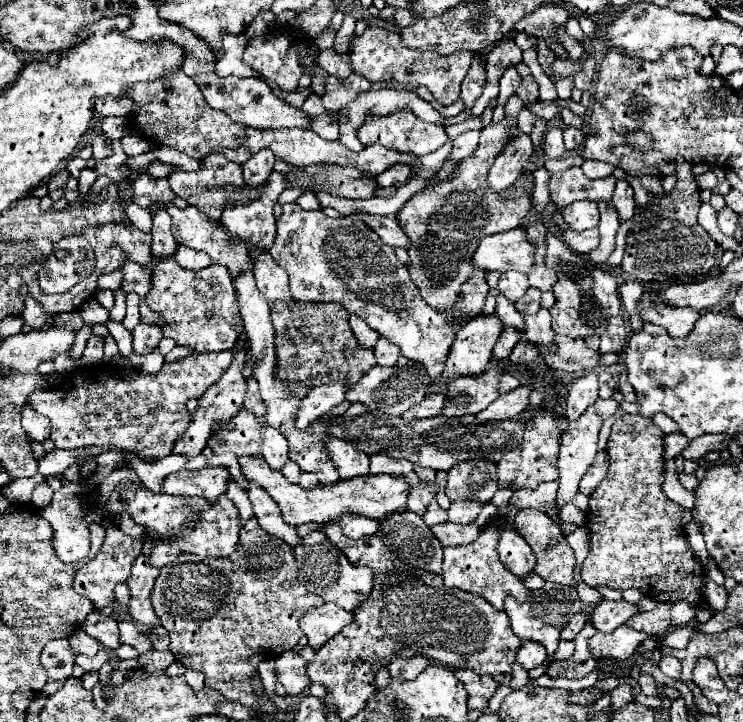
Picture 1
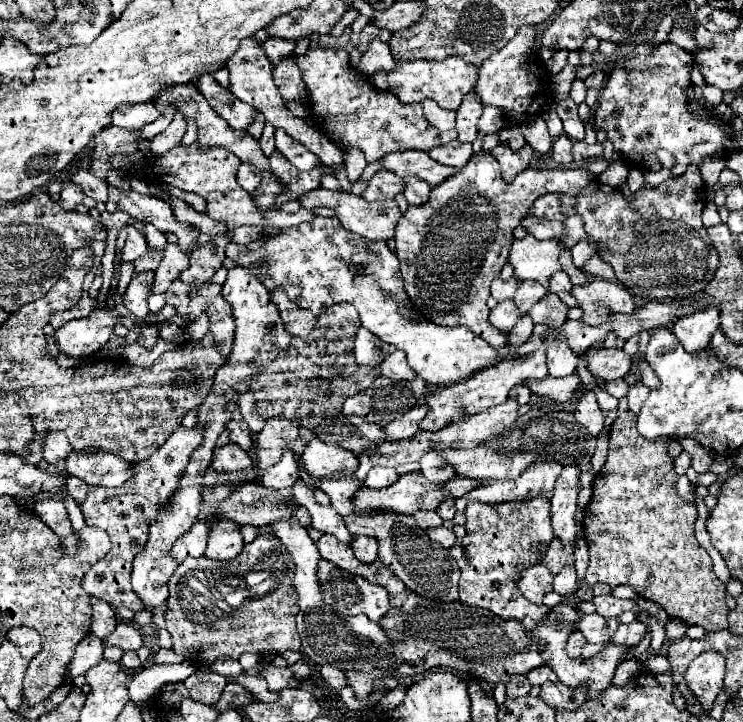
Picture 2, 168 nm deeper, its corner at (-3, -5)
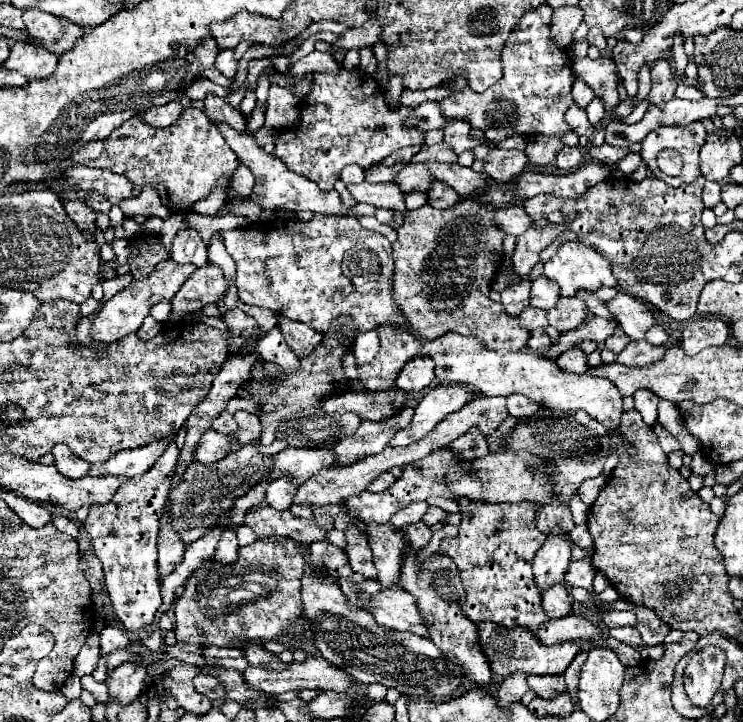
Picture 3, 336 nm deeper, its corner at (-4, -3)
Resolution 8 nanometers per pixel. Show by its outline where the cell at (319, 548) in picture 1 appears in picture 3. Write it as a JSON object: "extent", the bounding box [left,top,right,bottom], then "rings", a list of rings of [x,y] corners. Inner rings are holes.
{"extent":[338,579,428,637],"rings":[[[338,579],[340,589],[344,591],[344,595],[348,597],[350,605],[366,609],[368,613],[372,613],[376,617],[376,621],[384,627],[392,627],[396,631],[412,631],[416,635],[424,635],[428,637],[428,623],[426,619],[420,615],[418,605],[416,605],[416,597],[410,595],[408,591],[402,591],[400,587],[388,587],[388,589],[380,589],[380,585],[376,581],[362,581],[362,583],[350,583],[348,579]]]}

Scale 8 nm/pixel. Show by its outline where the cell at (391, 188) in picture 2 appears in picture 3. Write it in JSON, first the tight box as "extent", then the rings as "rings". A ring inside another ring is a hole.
{"extent":[394,163,436,193],"rings":[[[408,163],[394,179],[400,189],[404,193],[410,193],[410,191],[420,191],[420,193],[426,193],[430,189],[430,185],[436,181],[436,177],[430,173],[430,169],[424,165],[424,163]]]}

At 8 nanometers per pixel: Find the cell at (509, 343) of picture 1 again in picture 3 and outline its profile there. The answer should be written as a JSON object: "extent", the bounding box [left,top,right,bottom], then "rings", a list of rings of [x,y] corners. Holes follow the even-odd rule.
{"extent":[520,307,548,331],"rings":[[[526,307],[520,313],[520,325],[528,331],[540,329],[540,327],[548,327],[548,319],[546,319],[546,311],[544,309],[536,309],[536,307]]]}

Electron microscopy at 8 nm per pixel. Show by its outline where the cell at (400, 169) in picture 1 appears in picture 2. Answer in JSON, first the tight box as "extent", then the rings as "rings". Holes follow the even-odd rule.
{"extent":[403,175,431,205],"rings":[[[415,175],[403,177],[403,195],[409,201],[409,205],[421,205],[423,201],[427,201],[429,191],[431,191],[431,185],[427,185],[427,181]]]}

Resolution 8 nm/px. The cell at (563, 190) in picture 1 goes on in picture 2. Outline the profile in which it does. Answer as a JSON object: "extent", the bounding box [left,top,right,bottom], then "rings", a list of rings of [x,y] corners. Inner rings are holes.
{"extent":[531,165,719,301],"rings":[[[689,165],[683,175],[667,179],[657,189],[641,187],[635,193],[633,205],[625,203],[619,189],[593,181],[579,195],[573,195],[573,197],[565,193],[547,193],[539,197],[531,207],[531,215],[541,219],[553,219],[553,221],[565,221],[569,215],[575,215],[575,213],[581,215],[585,229],[589,233],[589,241],[601,241],[605,245],[605,251],[601,251],[601,257],[613,265],[617,281],[631,295],[653,299],[653,301],[665,301],[665,299],[679,299],[679,297],[687,297],[687,295],[695,295],[703,291],[719,265],[717,249],[711,245],[707,237],[707,229],[701,223],[703,207],[705,207],[705,185],[703,185],[699,167]]]}

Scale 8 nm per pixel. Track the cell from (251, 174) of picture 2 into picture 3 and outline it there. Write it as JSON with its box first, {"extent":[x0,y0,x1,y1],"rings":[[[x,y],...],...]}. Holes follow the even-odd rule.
{"extent":[228,165,254,203],"rings":[[[238,165],[238,169],[234,171],[232,175],[232,181],[230,181],[230,189],[228,189],[228,195],[230,199],[236,203],[238,199],[248,199],[250,197],[250,191],[254,187],[254,175],[252,171],[246,167],[246,165]]]}

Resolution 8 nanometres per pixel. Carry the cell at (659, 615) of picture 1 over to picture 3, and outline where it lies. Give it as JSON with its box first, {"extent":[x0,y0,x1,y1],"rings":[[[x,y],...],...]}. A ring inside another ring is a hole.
{"extent":[610,627,642,647],"rings":[[[616,627],[616,629],[610,629],[610,637],[612,639],[618,639],[626,645],[632,645],[632,647],[642,647],[642,637],[640,633],[634,629],[634,627]]]}

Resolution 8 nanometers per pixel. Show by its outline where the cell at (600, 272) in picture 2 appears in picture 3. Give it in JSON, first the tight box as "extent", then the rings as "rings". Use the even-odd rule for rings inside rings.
{"extent":[544,241,618,297],"rings":[[[580,241],[562,243],[558,253],[550,261],[544,263],[544,275],[560,285],[562,297],[574,297],[580,289],[596,291],[600,287],[616,287],[618,285],[614,275],[612,275],[610,263],[596,249],[592,249]]]}

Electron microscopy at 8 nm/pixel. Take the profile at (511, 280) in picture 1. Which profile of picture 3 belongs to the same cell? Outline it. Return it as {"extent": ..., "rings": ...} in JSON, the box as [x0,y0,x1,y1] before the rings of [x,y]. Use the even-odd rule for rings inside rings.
{"extent":[530,277,560,309],"rings":[[[538,277],[532,281],[532,299],[530,305],[538,307],[538,309],[552,309],[560,299],[560,287],[558,283],[546,279],[546,277]]]}

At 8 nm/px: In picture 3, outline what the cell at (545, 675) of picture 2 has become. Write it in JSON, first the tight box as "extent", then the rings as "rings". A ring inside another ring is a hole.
{"extent":[528,675,566,699],"rings":[[[532,675],[532,677],[528,677],[528,685],[542,699],[554,699],[566,691],[566,683],[564,683],[562,675],[560,677],[558,675],[556,677],[554,675],[544,675],[544,677]]]}

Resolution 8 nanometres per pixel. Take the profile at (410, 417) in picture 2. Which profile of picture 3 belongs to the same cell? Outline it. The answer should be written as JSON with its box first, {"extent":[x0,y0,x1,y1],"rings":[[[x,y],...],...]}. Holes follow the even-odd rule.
{"extent":[332,409,414,465],"rings":[[[404,409],[402,413],[386,419],[386,421],[362,421],[362,425],[356,429],[356,433],[342,437],[334,449],[332,449],[332,457],[334,457],[334,465],[350,465],[356,463],[368,455],[376,455],[380,451],[384,451],[388,439],[392,439],[392,435],[398,429],[408,427],[408,423],[412,421],[414,411],[412,409]]]}

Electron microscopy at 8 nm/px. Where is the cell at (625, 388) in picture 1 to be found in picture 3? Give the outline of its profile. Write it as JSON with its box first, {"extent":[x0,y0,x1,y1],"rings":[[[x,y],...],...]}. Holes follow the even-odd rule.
{"extent":[634,391,658,425],"rings":[[[636,391],[634,401],[636,401],[636,411],[642,415],[644,423],[654,425],[658,421],[658,409],[656,409],[658,397],[652,395],[650,391]]]}

